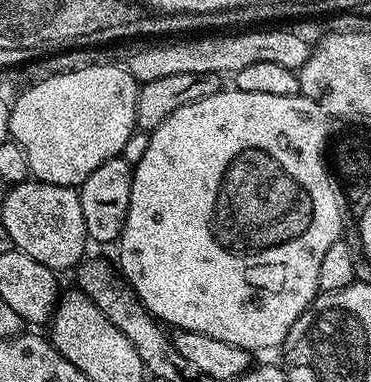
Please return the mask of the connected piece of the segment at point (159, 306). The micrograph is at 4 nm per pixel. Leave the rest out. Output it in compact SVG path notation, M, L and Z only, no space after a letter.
M220 90L188 106L180 106L180 110L168 114L168 118L164 118L164 122L160 122L160 126L149 133L148 150L144 150L144 158L140 158L140 162L133 165L132 202L128 202L128 218L116 241L116 264L146 311L163 325L183 332L208 334L208 338L220 338L220 342L232 342L232 346L240 346L251 354L258 354L261 348L285 345L293 324L318 296L320 262L324 262L324 254L328 248L344 236L342 196L337 192L339 181L328 163L328 152L326 156L326 143L330 140L332 120L321 106L301 94L281 96L229 91Z

